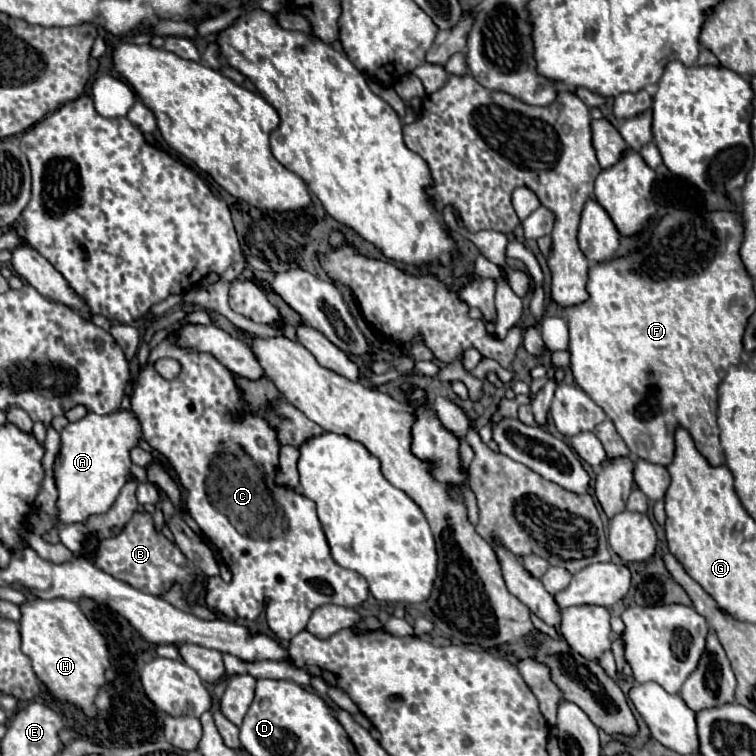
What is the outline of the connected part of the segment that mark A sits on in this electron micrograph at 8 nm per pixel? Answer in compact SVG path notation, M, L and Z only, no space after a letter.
M132 411L112 415L88 413L78 423L68 423L62 431L62 447L54 459L54 479L58 487L56 523L74 525L86 523L92 515L102 515L116 501L122 485L130 479L130 449L142 435L140 423Z

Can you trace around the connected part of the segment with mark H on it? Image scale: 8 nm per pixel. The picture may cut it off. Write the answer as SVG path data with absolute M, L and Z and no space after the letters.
M32 599L20 605L20 611L22 653L30 657L36 677L56 699L80 709L88 721L96 719L98 709L94 701L98 691L106 689L106 669L110 669L110 647L106 645L106 637L90 625L76 601Z

